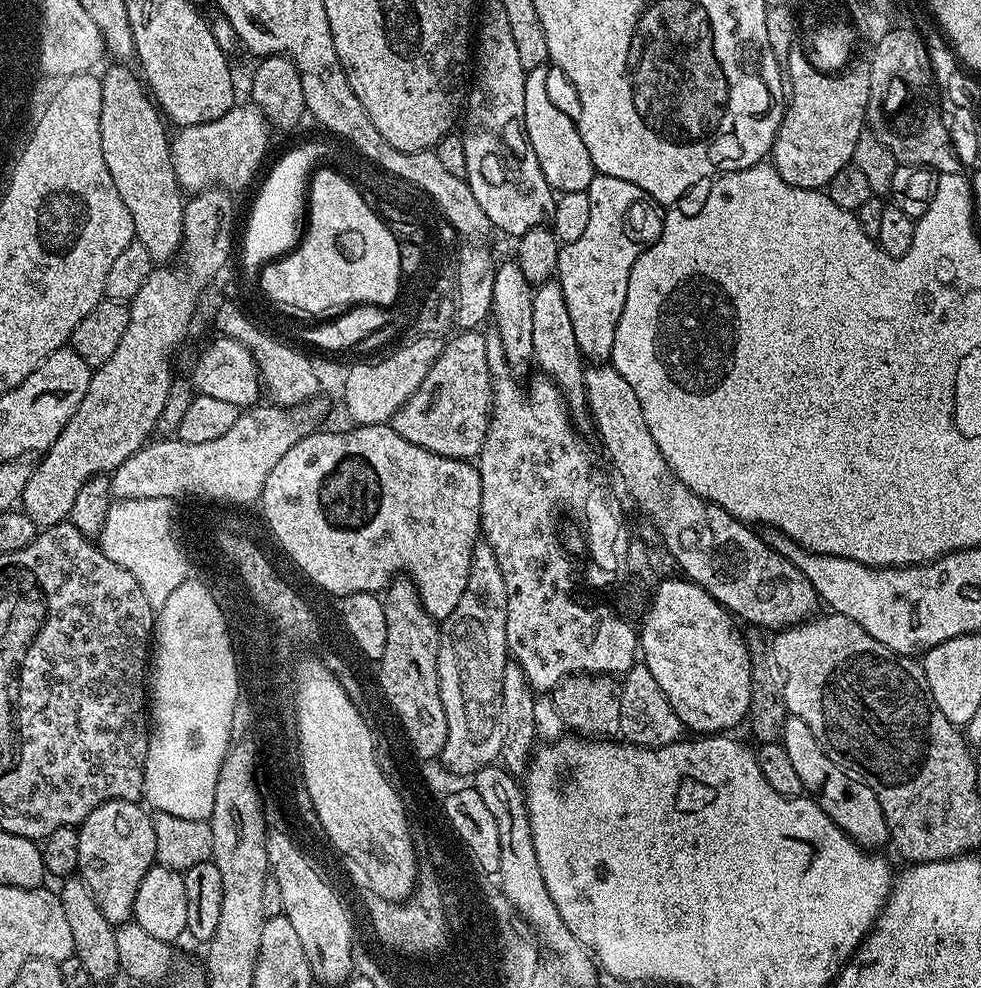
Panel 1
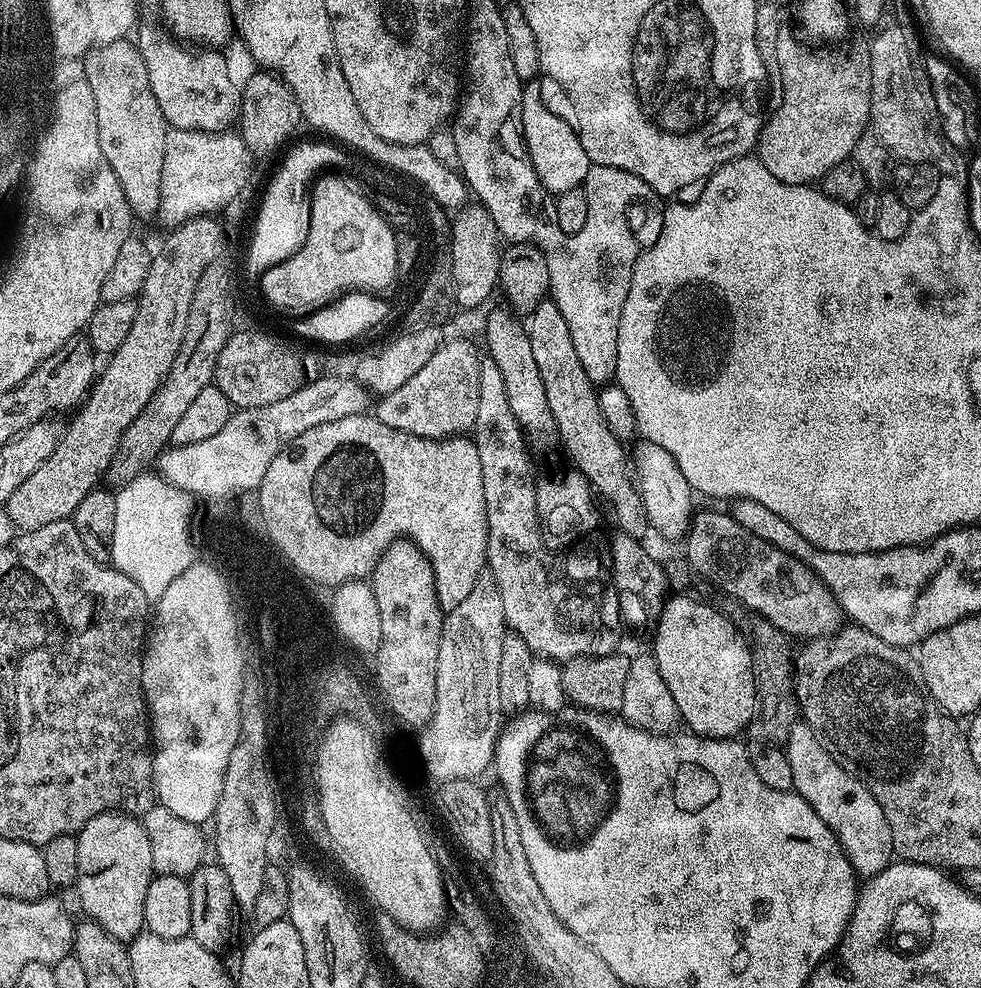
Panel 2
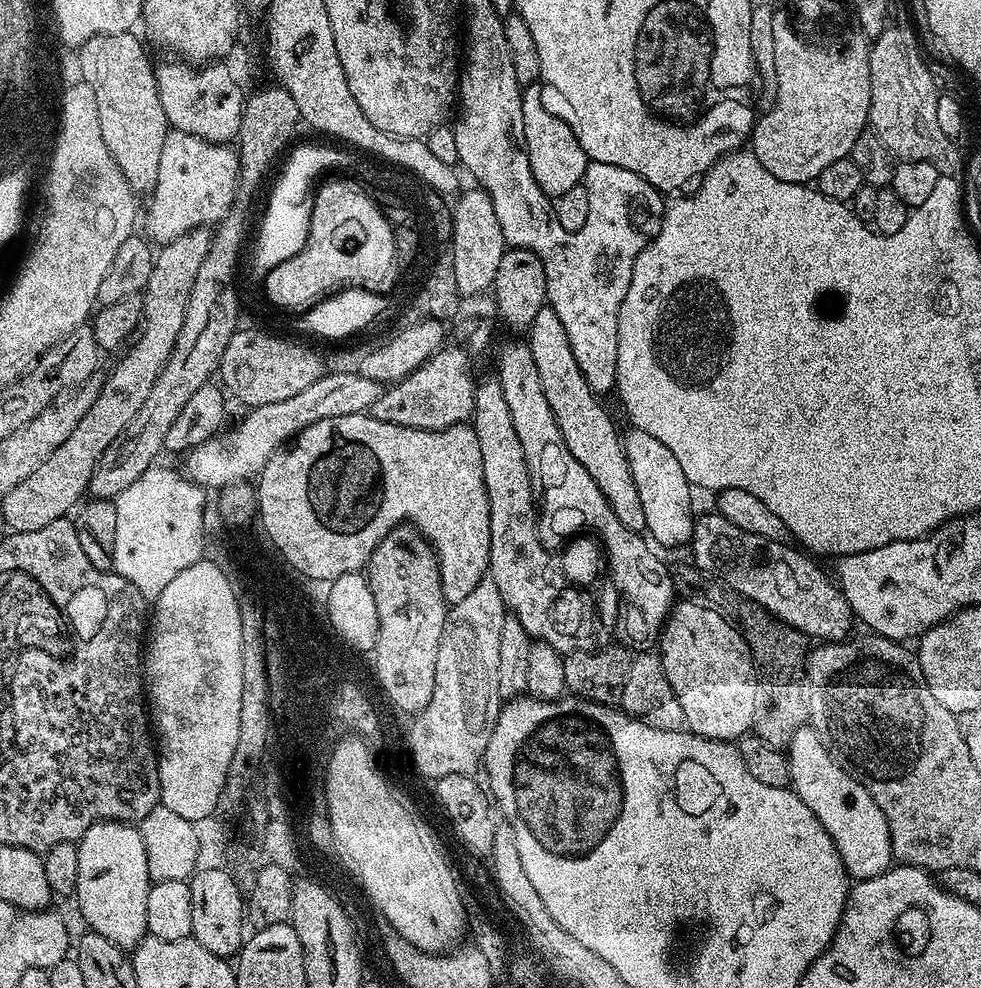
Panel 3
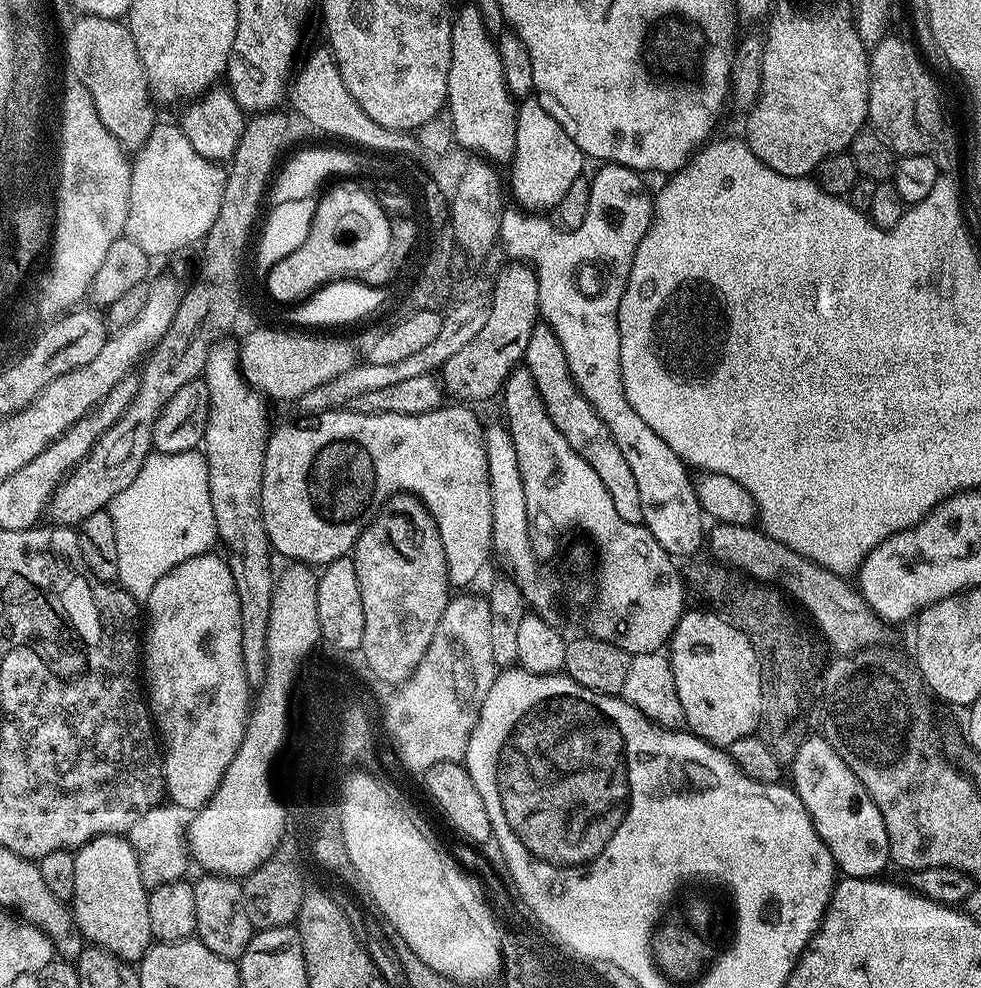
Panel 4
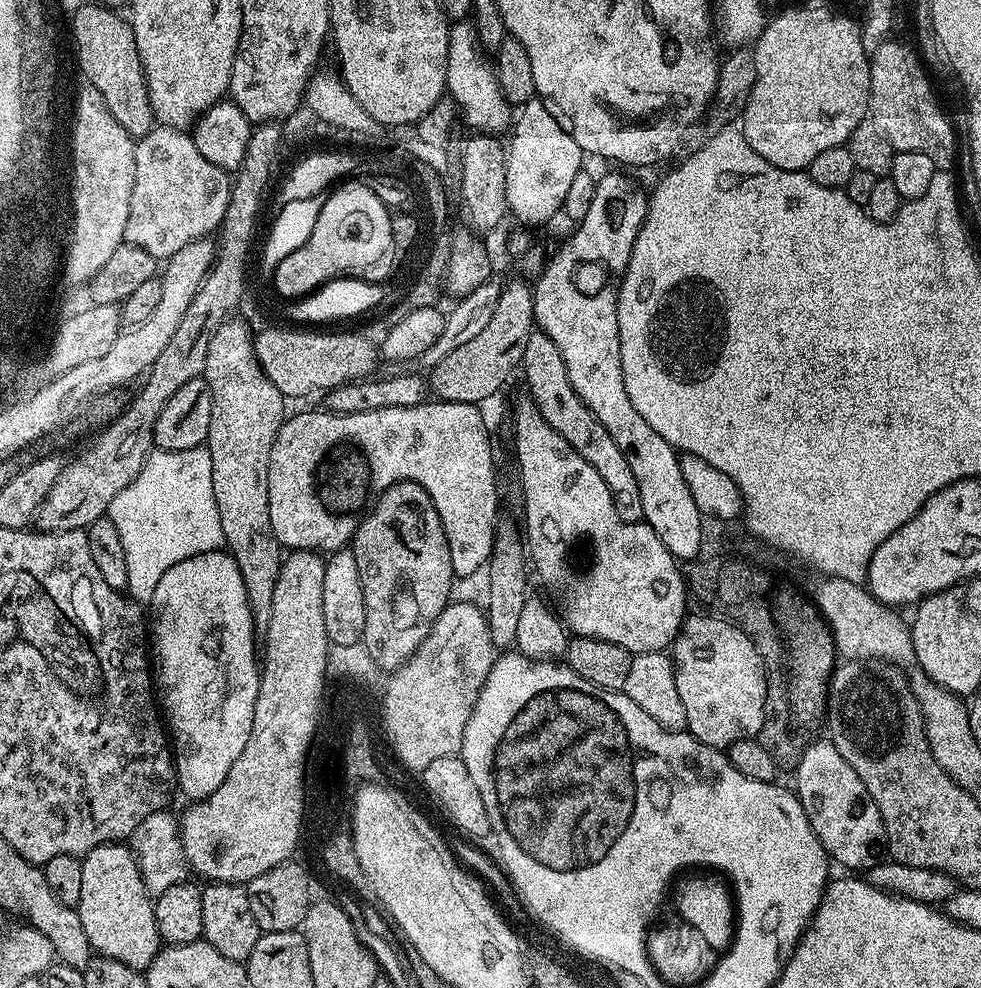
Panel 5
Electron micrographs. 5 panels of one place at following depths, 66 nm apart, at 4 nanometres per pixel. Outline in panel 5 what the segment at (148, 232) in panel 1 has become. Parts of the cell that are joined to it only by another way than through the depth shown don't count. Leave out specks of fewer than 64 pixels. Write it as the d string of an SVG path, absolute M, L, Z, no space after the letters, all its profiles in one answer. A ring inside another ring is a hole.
M95 2L91 8L84 8L83 12L77 16L76 34L77 39L80 40L80 59L83 60L84 70L88 76L92 77L92 80L96 81L97 87L100 88L99 93L102 94L102 104L108 107L108 112L114 118L114 122L118 122L118 126L122 126L133 138L146 135L154 127L154 117L152 105L148 102L144 67L140 61L131 23L125 17L123 20L122 17L115 16L114 13Z

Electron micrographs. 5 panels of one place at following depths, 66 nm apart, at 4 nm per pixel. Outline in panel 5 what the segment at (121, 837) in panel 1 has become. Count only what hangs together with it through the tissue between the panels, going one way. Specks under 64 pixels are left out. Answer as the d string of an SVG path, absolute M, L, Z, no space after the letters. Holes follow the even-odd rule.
M123 843L99 844L80 860L82 866L82 898L80 921L86 930L93 953L122 962L137 970L146 970L162 947L156 925L156 909L140 877L131 847Z

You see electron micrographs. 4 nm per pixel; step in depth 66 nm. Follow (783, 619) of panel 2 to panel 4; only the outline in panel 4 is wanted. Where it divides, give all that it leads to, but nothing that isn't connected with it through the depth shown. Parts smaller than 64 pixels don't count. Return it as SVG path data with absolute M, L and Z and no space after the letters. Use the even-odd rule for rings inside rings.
M716 522L707 533L706 548L716 555L713 557L717 561L739 570L743 575L765 586L776 586L776 583L780 583L779 591L784 594L789 592L812 615L811 623L815 631L823 637L831 651L858 652L861 648L873 647L879 641L876 639L880 636L880 628L882 629L880 617L872 613L872 608L853 585L851 588L847 584L849 581L845 577L790 550L790 546L786 546L767 531L756 526L743 528Z

